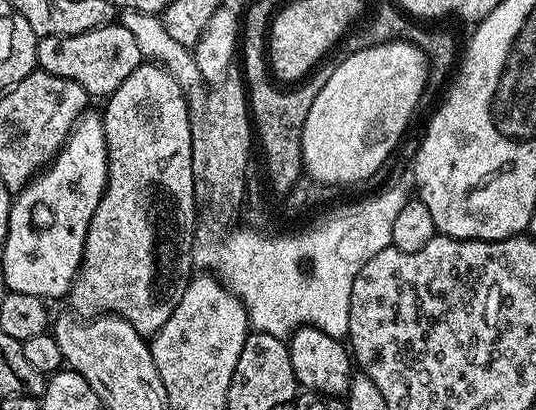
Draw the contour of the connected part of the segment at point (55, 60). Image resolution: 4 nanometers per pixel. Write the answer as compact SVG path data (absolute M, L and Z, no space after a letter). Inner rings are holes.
M112 23L105 27L97 27L93 31L85 31L81 35L61 35L60 37L40 37L37 47L37 65L40 70L49 75L57 75L61 79L73 79L92 98L100 97L106 99L110 97L138 65L144 64L145 58L141 55L141 50L137 48L137 43L133 39L133 34L125 31L125 27L118 23Z

